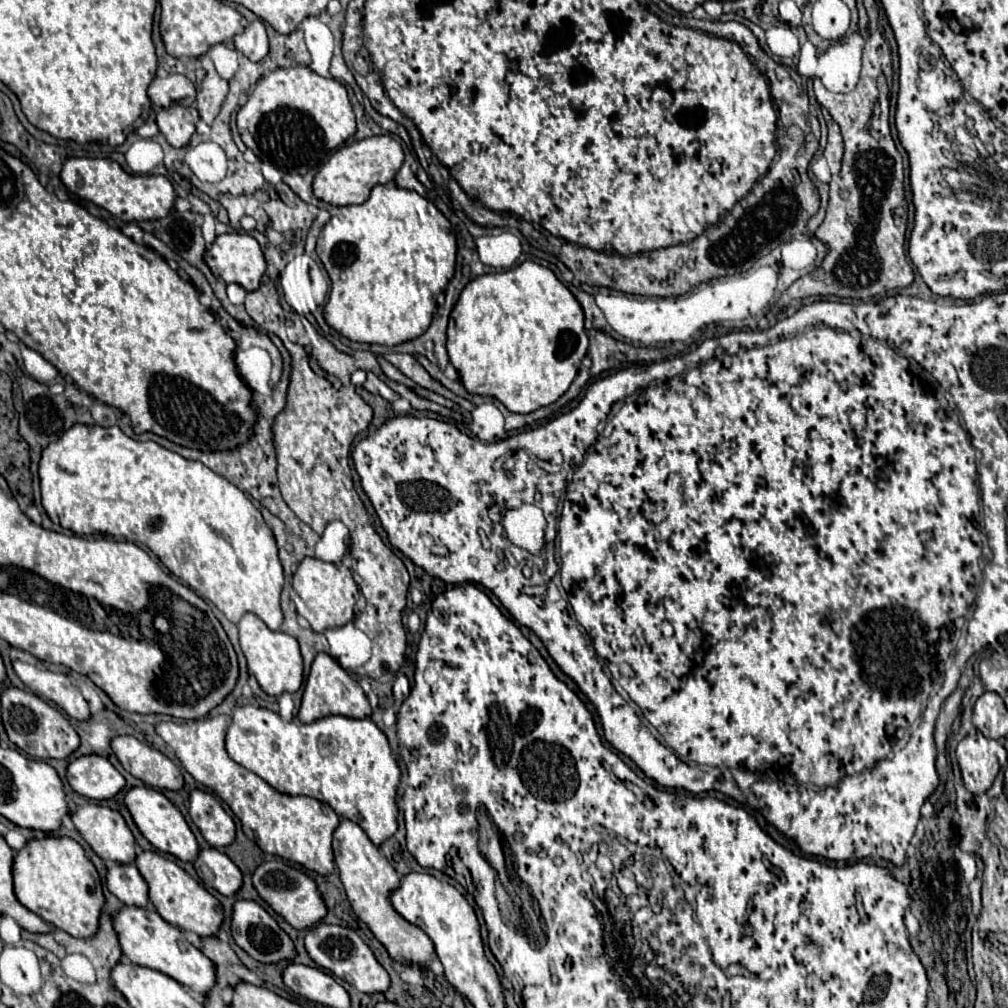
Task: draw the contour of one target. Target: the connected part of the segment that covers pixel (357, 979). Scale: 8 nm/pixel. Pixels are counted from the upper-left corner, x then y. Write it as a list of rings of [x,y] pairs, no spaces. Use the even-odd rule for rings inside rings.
[[[317,924],[313,926],[307,936],[305,936],[305,948],[309,956],[319,964],[321,968],[333,972],[337,978],[349,982],[353,988],[365,994],[375,994],[375,992],[387,992],[391,986],[391,978],[387,970],[377,962],[373,956],[371,948],[357,936],[355,930],[343,928],[343,926],[333,926],[333,924]]]

